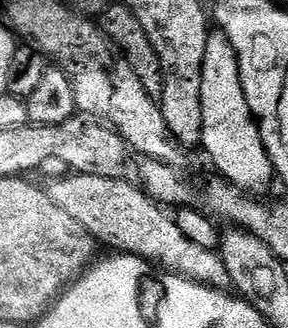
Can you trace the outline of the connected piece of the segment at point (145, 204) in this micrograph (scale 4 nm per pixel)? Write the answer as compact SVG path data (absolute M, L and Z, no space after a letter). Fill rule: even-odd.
M71 174L63 180L53 181L48 191L52 200L72 214L72 218L76 218L99 245L106 247L107 244L118 254L139 256L152 266L158 267L159 264L166 268L162 270L167 273L184 276L198 284L225 289L230 279L221 251L208 250L192 242L192 238L187 238L180 230L177 219L166 213L169 211L163 205L137 183L129 184L128 181L126 178L96 178L96 174Z

